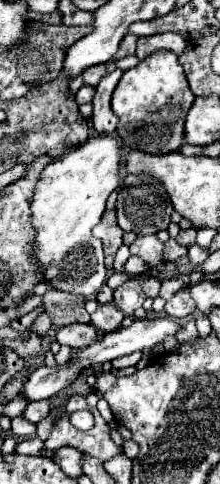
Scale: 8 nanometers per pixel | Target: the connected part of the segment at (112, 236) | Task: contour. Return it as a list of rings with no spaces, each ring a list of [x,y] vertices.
[[[115,194],[109,196],[107,200],[107,208],[101,216],[101,222],[93,228],[93,236],[103,240],[103,250],[105,250],[105,266],[107,270],[111,272],[113,270],[113,258],[115,258],[115,252],[119,250],[119,246],[123,244],[121,242],[121,236],[123,236],[123,230],[117,226],[117,218],[115,218]]]

